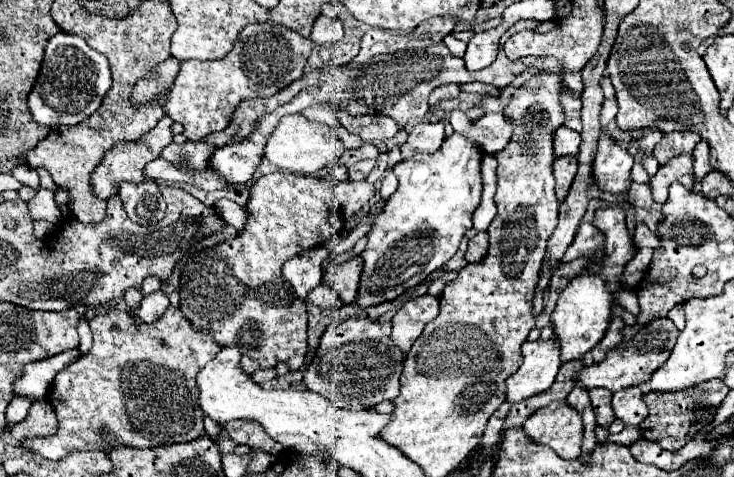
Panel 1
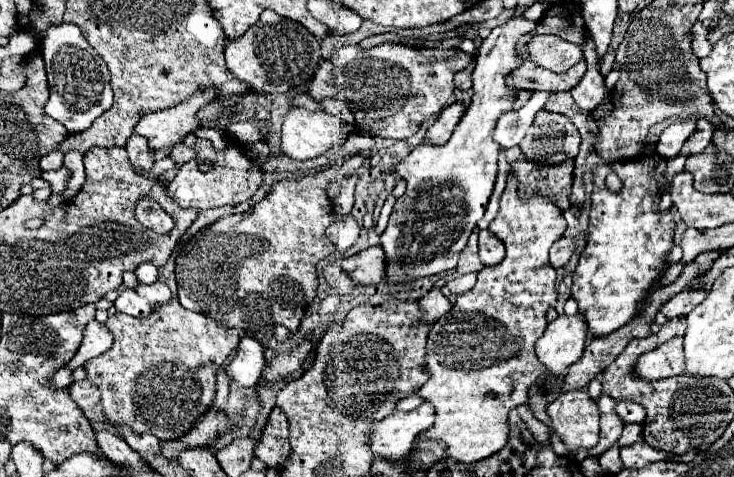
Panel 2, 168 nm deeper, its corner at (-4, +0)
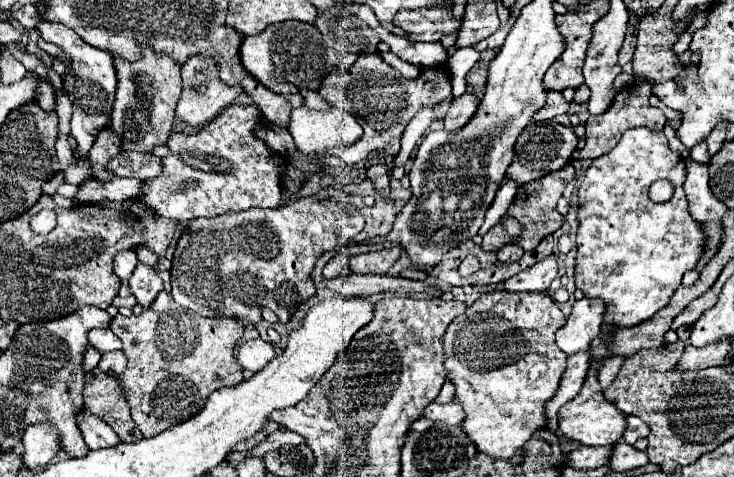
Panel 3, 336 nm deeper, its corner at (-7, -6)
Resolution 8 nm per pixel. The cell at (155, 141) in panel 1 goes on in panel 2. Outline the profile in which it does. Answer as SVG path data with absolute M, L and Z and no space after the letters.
M204 88L202 92L194 92L190 98L178 102L176 106L164 112L152 112L144 116L134 132L144 136L152 150L170 148L170 144L182 142L184 136L192 134L198 124L198 108L204 108L210 100L218 100L216 88Z

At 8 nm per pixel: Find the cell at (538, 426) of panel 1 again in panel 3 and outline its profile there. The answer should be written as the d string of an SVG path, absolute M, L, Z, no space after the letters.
M603 326L601 334L593 340L593 346L591 346L593 364L589 368L589 374L587 374L587 378L583 382L581 392L571 402L567 402L567 406L563 406L559 410L559 430L563 432L563 436L567 440L573 440L573 442L579 442L579 444L585 444L585 446L611 446L625 432L625 414L621 410L617 410L613 404L605 402L603 390L601 390L599 382L597 382L597 366L599 366L599 360L609 354L607 348L605 348L605 334L607 332L611 332L611 330L607 326Z

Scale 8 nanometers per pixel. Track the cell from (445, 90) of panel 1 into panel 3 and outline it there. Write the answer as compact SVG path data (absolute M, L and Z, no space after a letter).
M491 48L481 52L479 60L475 62L475 66L469 70L469 74L465 78L467 86L471 86L473 90L479 90L479 88L485 86L485 66L489 64L489 58L493 58L493 54L495 54L495 50L491 50Z

